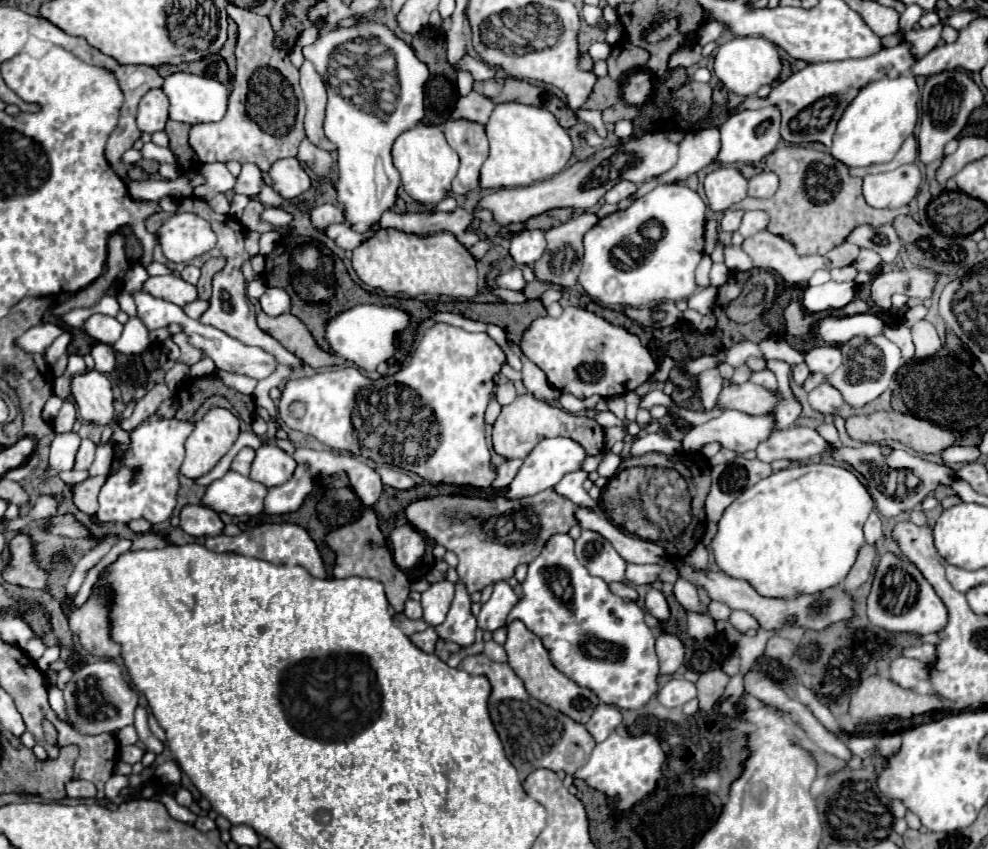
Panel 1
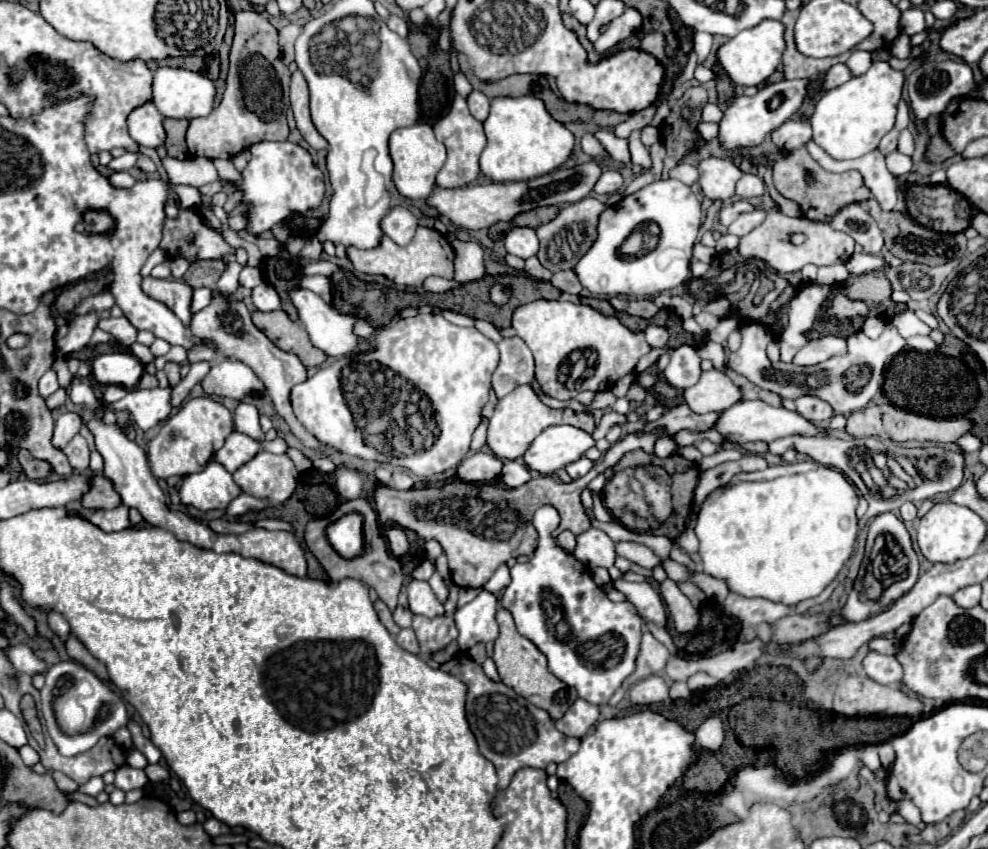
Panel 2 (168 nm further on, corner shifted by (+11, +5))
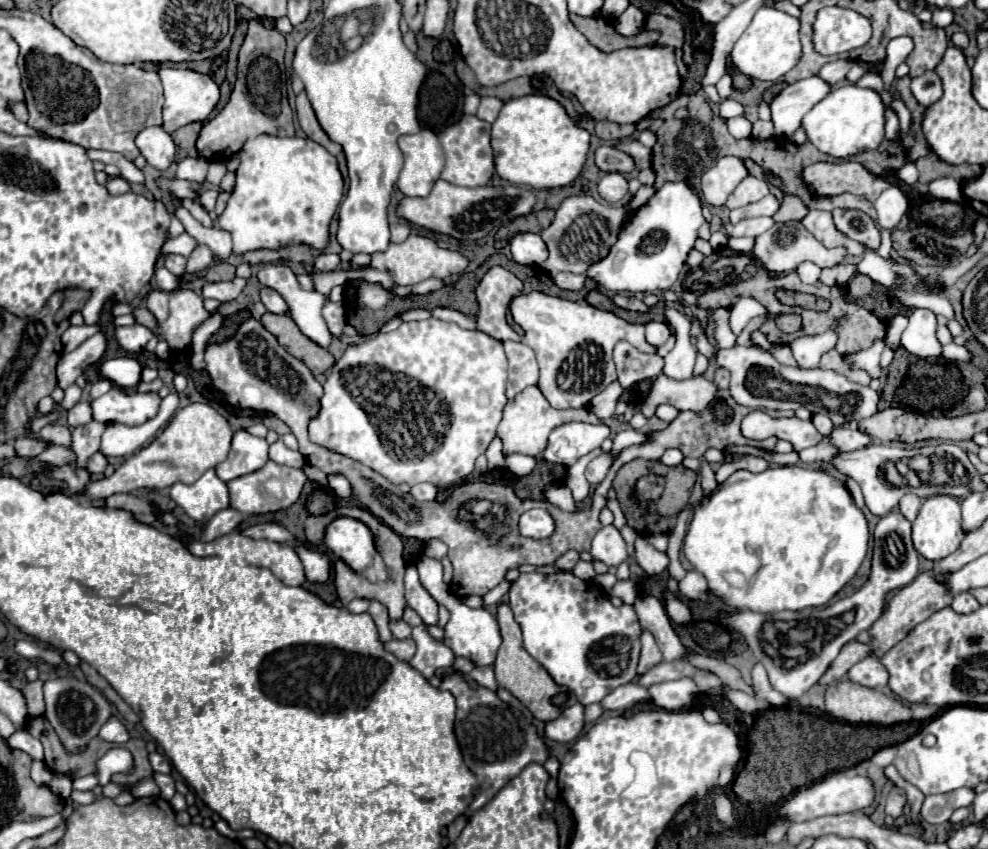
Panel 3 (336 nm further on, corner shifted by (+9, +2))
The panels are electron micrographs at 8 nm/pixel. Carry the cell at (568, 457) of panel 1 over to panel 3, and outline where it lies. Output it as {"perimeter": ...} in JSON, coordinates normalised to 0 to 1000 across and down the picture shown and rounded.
{"perimeter":[[[577,497],[569,499],[559,506],[555,516],[555,525],[549,532],[549,542],[567,549],[579,549],[583,542],[605,528],[617,506],[613,499],[591,499],[591,497]]]}

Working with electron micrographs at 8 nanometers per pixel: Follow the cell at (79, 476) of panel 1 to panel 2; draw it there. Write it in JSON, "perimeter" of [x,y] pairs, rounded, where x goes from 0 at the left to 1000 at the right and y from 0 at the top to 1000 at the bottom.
{"perimeter":[[[20,529],[20,531],[18,531],[18,543],[20,543],[20,548],[22,548],[22,557],[24,557],[28,564],[43,567],[43,564],[47,564],[47,562],[53,557],[49,545],[32,541],[30,534],[26,534],[26,529]]]}

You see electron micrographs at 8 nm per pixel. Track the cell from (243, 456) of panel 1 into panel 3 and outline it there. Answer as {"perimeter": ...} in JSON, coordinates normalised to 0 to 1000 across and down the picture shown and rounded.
{"perimeter":[[[241,506],[235,516],[233,535],[227,544],[219,549],[219,558],[227,568],[231,568],[265,551],[269,542],[271,542],[271,521],[267,516],[251,511],[249,506]]]}

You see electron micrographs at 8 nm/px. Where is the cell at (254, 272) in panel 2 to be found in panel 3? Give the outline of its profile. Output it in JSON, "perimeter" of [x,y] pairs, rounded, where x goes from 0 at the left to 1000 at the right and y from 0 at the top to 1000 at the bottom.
{"perimeter":[[[237,327],[233,332],[206,335],[204,349],[206,351],[217,351],[217,353],[223,353],[223,356],[233,356],[233,353],[237,353],[249,339],[249,335],[251,335],[249,327]]]}

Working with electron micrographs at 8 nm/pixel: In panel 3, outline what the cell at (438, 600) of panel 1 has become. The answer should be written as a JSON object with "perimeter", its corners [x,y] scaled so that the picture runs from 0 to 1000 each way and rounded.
{"perimeter":[[[415,667],[411,671],[411,709],[415,716],[419,716],[425,723],[429,735],[439,737],[443,733],[443,709],[425,688],[421,667]]]}

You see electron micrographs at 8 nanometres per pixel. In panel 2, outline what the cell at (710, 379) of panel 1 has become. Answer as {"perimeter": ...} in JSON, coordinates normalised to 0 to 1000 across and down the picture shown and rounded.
{"perimeter":[[[688,406],[684,411],[678,411],[678,428],[670,442],[680,456],[694,458],[706,449],[709,439],[709,420],[702,409]]]}

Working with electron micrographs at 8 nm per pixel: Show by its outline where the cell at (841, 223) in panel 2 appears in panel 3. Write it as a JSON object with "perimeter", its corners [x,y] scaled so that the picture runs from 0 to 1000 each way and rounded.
{"perimeter":[[[842,247],[846,269],[856,276],[858,280],[870,285],[872,290],[881,294],[889,294],[891,290],[891,273],[885,266],[885,261],[870,247]]]}

